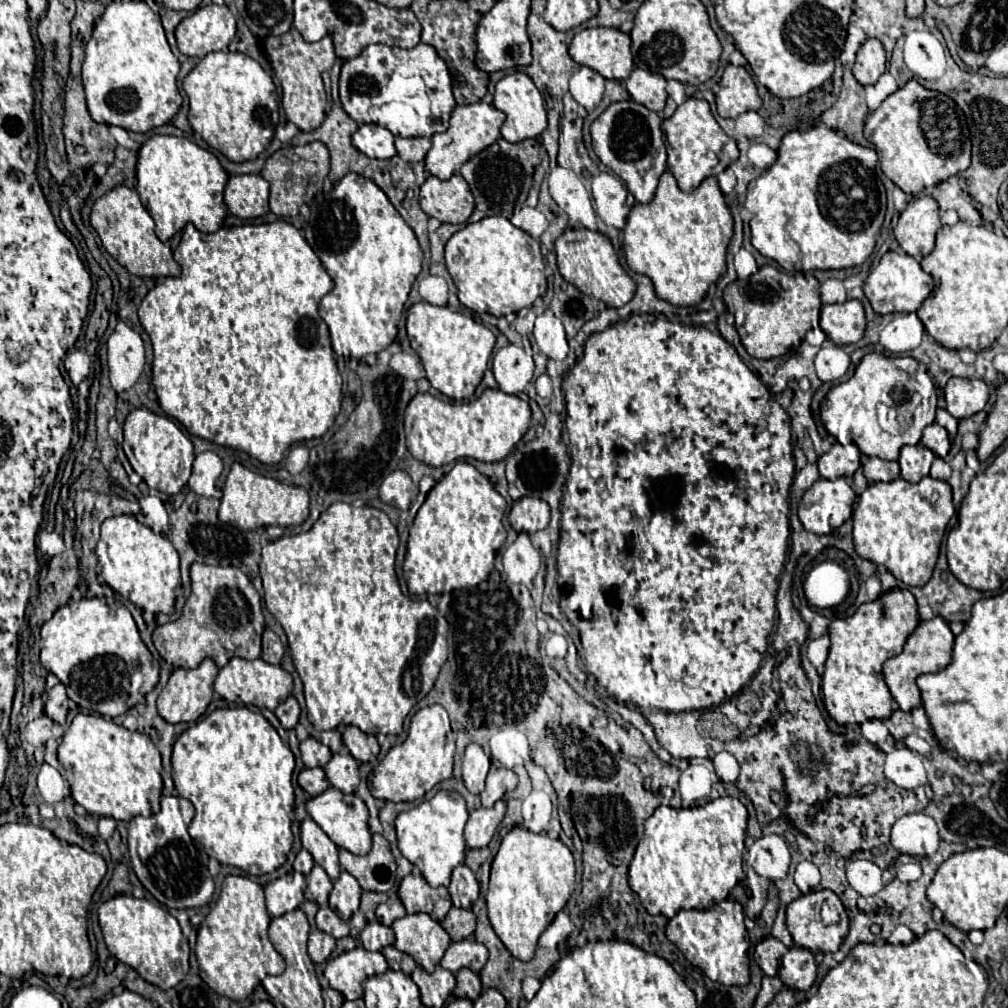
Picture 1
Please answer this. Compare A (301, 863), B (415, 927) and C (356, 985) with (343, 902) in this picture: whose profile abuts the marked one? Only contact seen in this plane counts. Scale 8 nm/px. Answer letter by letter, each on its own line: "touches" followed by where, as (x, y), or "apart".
A: apart
B: apart
C: apart

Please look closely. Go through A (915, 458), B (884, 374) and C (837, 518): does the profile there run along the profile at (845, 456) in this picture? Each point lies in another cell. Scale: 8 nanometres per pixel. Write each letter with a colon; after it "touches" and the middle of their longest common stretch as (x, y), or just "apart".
A: apart
B: touches (854, 444)
C: touches (835, 478)

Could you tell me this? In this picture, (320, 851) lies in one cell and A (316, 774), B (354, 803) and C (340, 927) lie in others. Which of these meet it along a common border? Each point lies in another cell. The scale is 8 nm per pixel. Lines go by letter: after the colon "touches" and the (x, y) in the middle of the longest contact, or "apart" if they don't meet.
A: apart
B: touches (323, 831)
C: apart

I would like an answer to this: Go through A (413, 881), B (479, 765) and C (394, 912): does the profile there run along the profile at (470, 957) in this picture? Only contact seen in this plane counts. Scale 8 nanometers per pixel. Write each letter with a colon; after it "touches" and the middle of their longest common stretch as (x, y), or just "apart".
A: apart
B: apart
C: apart

